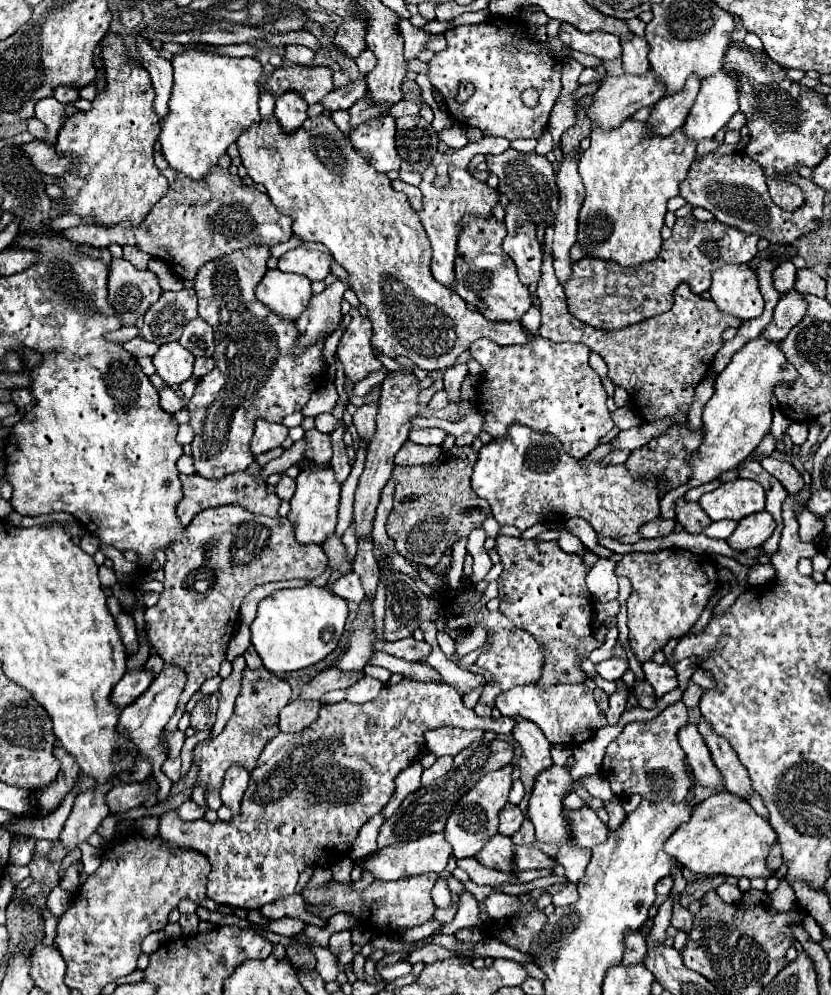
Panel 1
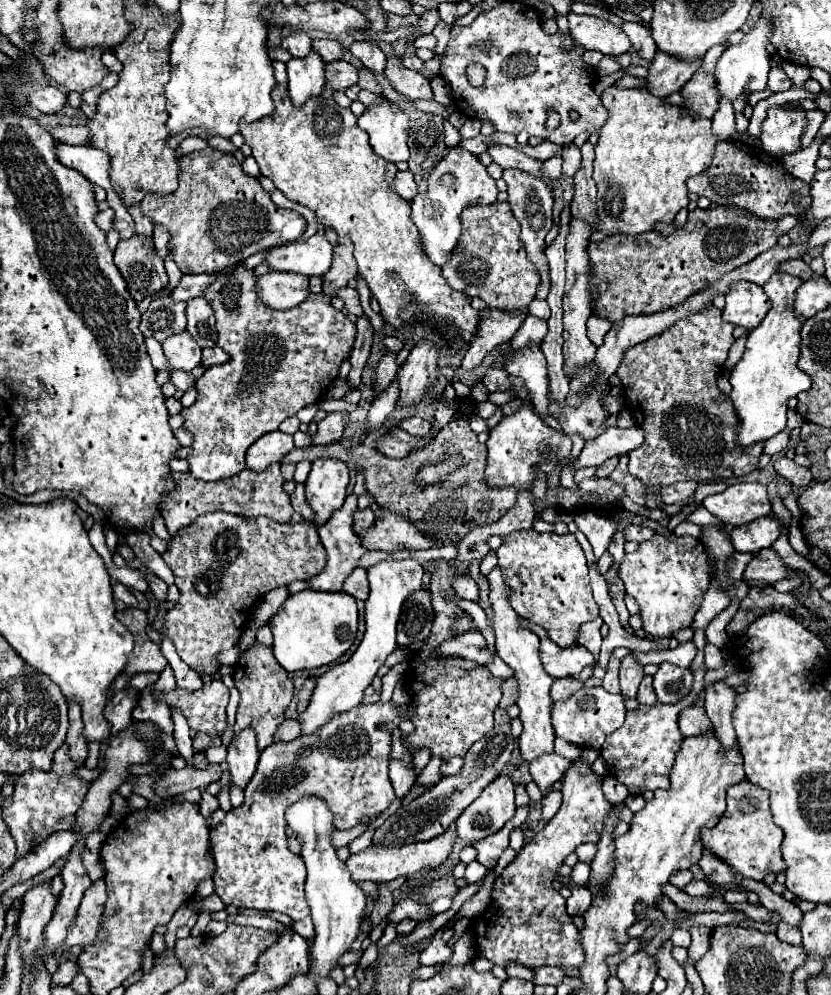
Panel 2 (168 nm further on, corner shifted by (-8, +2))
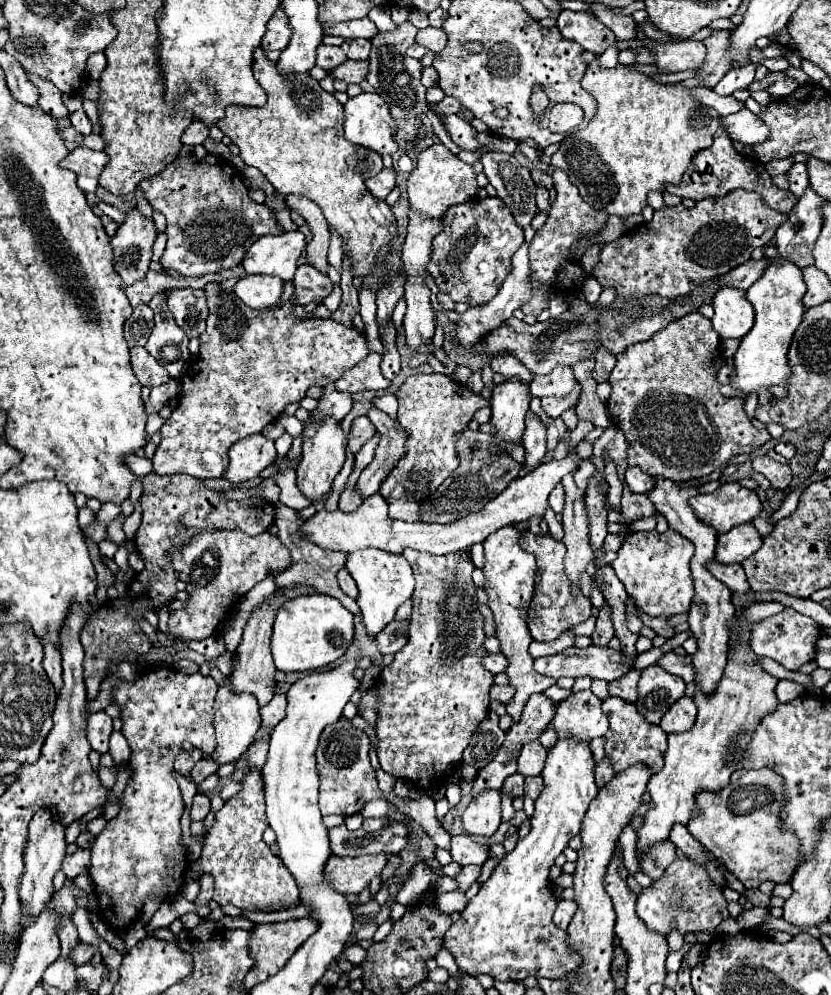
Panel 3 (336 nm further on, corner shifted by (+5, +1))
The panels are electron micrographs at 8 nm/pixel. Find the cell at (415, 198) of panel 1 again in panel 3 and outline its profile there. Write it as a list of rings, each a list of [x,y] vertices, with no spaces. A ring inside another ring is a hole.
[[[383,169],[381,173],[377,173],[375,177],[371,177],[371,179],[367,179],[367,189],[375,195],[375,197],[379,197],[379,199],[385,199],[389,193],[391,193],[391,189],[395,187],[395,169]]]

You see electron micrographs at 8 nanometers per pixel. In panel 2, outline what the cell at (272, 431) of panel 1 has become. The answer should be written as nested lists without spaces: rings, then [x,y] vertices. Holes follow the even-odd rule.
[[[280,430],[268,432],[260,440],[256,440],[246,454],[246,466],[248,470],[262,472],[274,462],[282,462],[282,458],[294,448],[294,440],[290,434],[284,434]]]

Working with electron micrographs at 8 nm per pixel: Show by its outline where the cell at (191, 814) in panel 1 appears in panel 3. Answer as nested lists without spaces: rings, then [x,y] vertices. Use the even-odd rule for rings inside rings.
[[[197,793],[195,799],[193,799],[193,805],[191,805],[191,819],[193,819],[193,821],[205,819],[205,815],[209,813],[209,809],[211,809],[209,797],[203,795],[203,793]]]

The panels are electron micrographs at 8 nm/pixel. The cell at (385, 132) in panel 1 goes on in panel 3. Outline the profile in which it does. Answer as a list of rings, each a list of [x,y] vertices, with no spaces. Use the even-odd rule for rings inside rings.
[[[359,93],[345,103],[345,137],[379,155],[393,155],[397,123],[379,93]]]

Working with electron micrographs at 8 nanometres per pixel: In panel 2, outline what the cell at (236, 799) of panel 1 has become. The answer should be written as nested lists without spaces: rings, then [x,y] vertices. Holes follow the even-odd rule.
[[[244,728],[240,734],[234,736],[234,740],[228,746],[228,768],[232,774],[232,784],[244,788],[248,780],[252,778],[256,764],[258,764],[260,750],[256,746],[256,734],[252,728]]]

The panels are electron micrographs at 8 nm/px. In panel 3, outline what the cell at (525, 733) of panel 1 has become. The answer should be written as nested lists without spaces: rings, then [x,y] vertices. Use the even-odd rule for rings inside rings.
[[[503,527],[495,531],[491,537],[487,537],[485,545],[485,593],[489,597],[487,607],[493,611],[495,617],[495,637],[501,643],[501,653],[507,657],[509,665],[505,669],[505,675],[509,677],[509,685],[515,687],[515,697],[507,703],[507,713],[513,717],[515,723],[519,723],[519,717],[523,713],[523,707],[531,693],[545,691],[547,687],[555,685],[557,679],[543,677],[535,673],[533,669],[533,657],[529,655],[527,647],[533,641],[529,635],[527,623],[525,623],[525,609],[533,597],[533,579],[535,579],[535,557],[519,547],[519,531],[511,527]]]

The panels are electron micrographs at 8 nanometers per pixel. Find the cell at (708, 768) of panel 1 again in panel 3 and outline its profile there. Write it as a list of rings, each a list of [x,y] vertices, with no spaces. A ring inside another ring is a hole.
[[[681,697],[663,715],[659,725],[665,733],[681,733],[681,731],[689,731],[693,727],[695,717],[697,717],[697,707],[695,707],[693,699],[691,697]]]

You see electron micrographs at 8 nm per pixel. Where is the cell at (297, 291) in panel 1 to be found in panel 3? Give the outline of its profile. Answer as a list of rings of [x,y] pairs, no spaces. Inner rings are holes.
[[[245,275],[235,285],[237,297],[251,309],[267,309],[279,303],[283,295],[283,279],[273,275]]]

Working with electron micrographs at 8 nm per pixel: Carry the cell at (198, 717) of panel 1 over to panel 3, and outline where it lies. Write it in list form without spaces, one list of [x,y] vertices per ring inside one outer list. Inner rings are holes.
[[[189,749],[189,751],[181,751],[179,757],[175,757],[175,769],[185,775],[189,779],[189,771],[191,767],[203,757],[203,753],[199,749]]]

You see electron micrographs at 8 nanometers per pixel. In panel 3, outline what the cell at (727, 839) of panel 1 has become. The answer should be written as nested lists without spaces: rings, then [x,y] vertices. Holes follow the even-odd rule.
[[[735,771],[731,775],[731,783],[717,791],[717,793],[699,793],[697,795],[697,807],[703,811],[703,815],[691,819],[687,825],[689,833],[703,843],[705,849],[709,849],[717,861],[721,861],[747,889],[757,889],[763,881],[773,881],[773,883],[789,883],[791,881],[791,867],[795,867],[795,839],[791,835],[783,833],[779,829],[779,807],[781,807],[781,797],[779,797],[779,787],[781,779],[773,771]]]

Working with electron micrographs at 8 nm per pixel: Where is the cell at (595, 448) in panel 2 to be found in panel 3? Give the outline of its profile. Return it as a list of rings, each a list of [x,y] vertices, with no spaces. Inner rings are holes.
[[[581,441],[579,445],[575,445],[575,449],[565,459],[543,463],[535,471],[531,471],[529,475],[525,475],[521,479],[513,479],[509,483],[509,487],[503,491],[503,495],[497,495],[495,499],[491,499],[491,503],[487,503],[481,511],[471,513],[471,515],[467,515],[455,523],[449,523],[449,525],[405,523],[405,521],[391,519],[387,515],[385,499],[381,497],[381,493],[375,493],[375,495],[367,497],[361,503],[361,507],[353,513],[341,513],[341,511],[331,513],[325,509],[317,511],[311,519],[307,519],[303,523],[301,531],[315,545],[319,545],[323,549],[331,549],[331,551],[343,551],[343,553],[351,553],[351,551],[365,549],[365,547],[381,549],[387,553],[403,553],[403,549],[415,549],[415,551],[427,551],[433,555],[447,555],[447,553],[455,553],[461,549],[469,549],[475,543],[483,543],[491,533],[495,533],[497,529],[501,529],[505,525],[527,521],[533,515],[541,517],[543,511],[549,507],[547,497],[549,497],[551,489],[567,473],[575,471],[575,467],[579,467],[579,463],[583,459],[591,459],[593,443],[595,441]]]

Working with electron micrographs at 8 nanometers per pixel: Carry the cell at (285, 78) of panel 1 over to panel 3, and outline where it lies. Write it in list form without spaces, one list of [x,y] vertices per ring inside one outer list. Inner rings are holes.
[[[343,61],[329,75],[333,79],[341,79],[345,83],[361,83],[367,77],[367,67],[369,67],[367,61],[363,61],[363,63],[359,63],[359,61]]]

